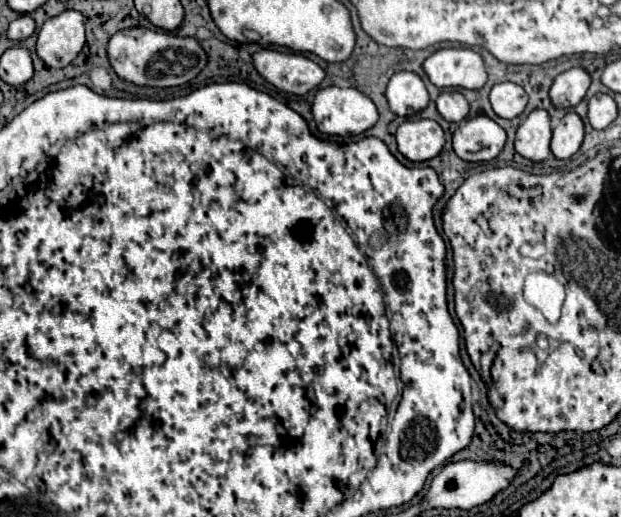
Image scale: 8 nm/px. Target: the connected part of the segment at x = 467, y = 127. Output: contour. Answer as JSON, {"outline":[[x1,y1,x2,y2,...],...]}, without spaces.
{"outline":[[487,116,465,118,453,134,453,150,467,162,489,162,501,154,505,130]]}

